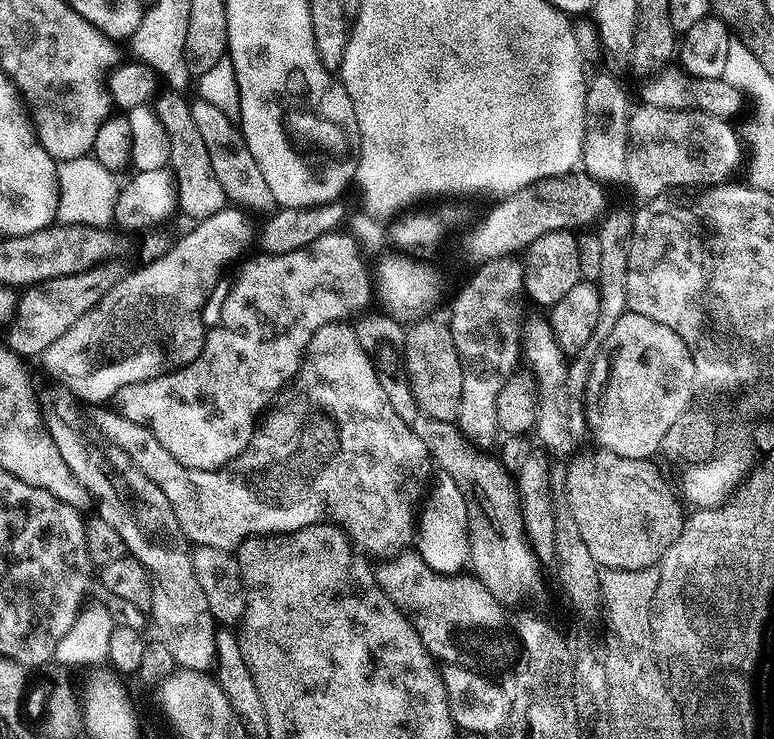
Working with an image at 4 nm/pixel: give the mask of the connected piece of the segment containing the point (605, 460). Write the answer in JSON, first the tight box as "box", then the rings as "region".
{"box":[564,451,685,571],"region":[[[595,451],[578,457],[564,476],[564,496],[568,499],[565,500],[566,507],[574,518],[574,526],[578,526],[582,542],[586,542],[586,550],[590,550],[590,558],[594,558],[596,565],[604,570],[634,571],[655,567],[670,542],[684,527],[685,513],[676,509],[676,500],[665,488],[653,461]]]}

